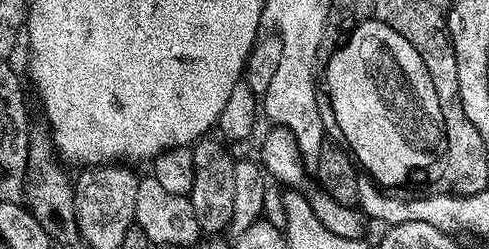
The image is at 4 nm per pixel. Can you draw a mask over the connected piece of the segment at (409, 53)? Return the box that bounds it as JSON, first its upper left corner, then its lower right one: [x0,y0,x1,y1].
[325,21,439,187]

